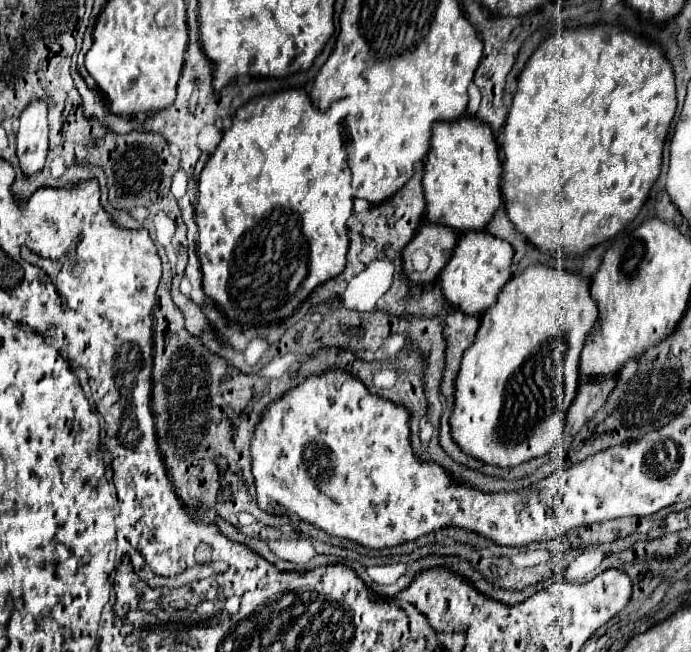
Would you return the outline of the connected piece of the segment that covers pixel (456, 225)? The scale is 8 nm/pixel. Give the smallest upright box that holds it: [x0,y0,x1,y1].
[422,117,502,233]

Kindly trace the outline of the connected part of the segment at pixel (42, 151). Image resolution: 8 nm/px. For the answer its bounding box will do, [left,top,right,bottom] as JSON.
[16,101,48,177]

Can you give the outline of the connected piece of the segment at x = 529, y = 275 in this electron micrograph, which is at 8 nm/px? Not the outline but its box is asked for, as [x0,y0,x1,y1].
[450,265,598,467]

